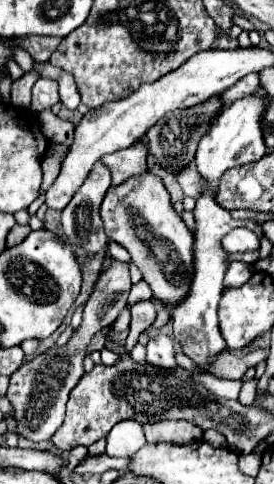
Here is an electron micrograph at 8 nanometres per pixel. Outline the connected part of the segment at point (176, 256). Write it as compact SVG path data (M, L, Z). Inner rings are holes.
M145 173L141 177L131 177L121 185L111 185L101 203L101 219L107 237L131 253L133 263L149 283L153 297L175 307L175 303L179 303L179 299L191 289L193 233L175 213L161 179Z

